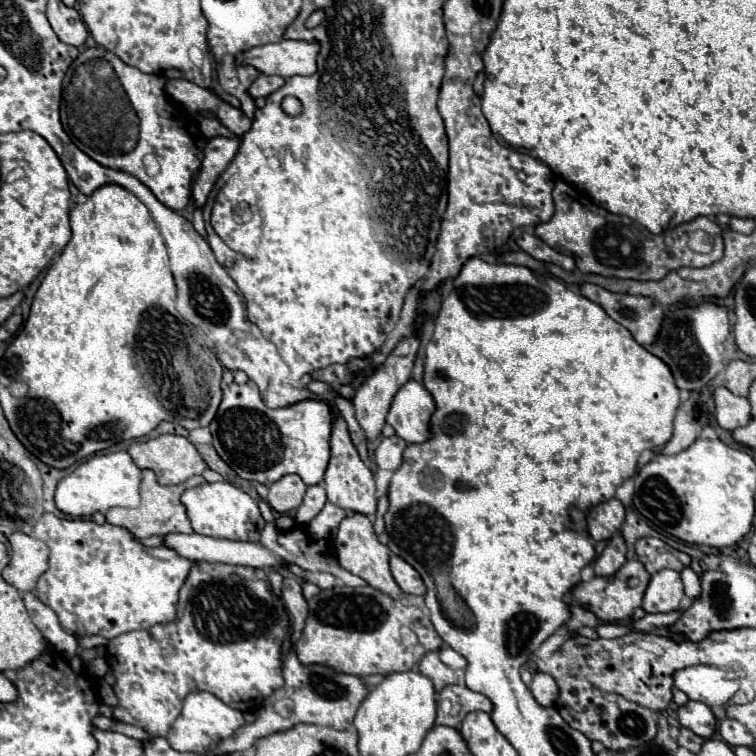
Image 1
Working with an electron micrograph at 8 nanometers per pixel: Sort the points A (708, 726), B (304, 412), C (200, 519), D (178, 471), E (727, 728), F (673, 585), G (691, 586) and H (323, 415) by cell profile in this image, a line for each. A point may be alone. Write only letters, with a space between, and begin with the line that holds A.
A
B H
C
D
E
F
G

